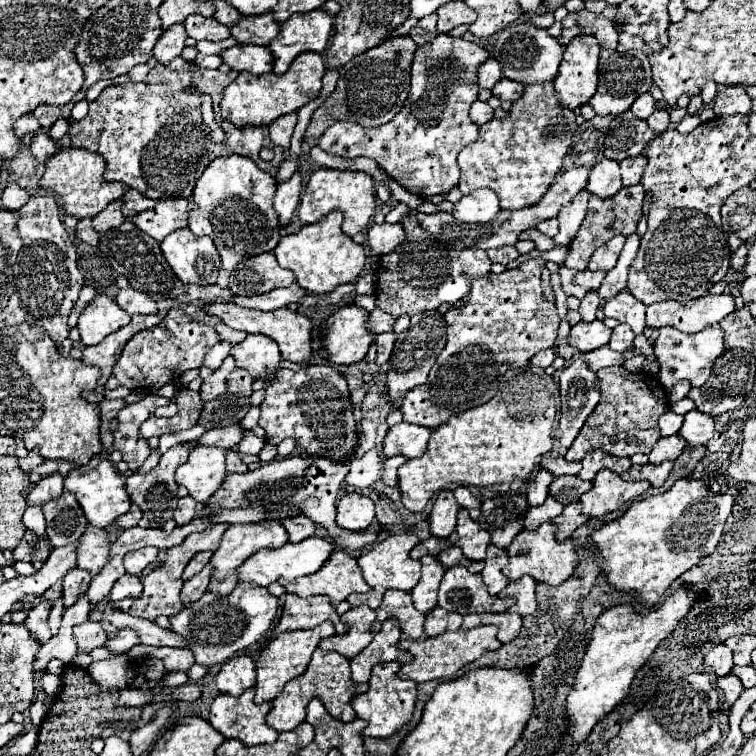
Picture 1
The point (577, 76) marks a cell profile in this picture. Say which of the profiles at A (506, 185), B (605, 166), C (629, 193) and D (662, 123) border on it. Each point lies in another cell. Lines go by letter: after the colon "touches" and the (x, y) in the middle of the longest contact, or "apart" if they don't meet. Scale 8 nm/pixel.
A: touches (557, 99)
B: apart
C: apart
D: apart

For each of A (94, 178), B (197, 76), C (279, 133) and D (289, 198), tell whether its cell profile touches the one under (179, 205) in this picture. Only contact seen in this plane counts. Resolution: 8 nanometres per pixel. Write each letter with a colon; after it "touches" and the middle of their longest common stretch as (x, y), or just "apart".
A: apart
B: touches (173, 197)
C: apart
D: apart

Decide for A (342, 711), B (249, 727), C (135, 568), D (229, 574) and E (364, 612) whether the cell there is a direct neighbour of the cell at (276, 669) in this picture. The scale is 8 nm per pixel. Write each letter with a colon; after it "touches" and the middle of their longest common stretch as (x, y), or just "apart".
A: touches (297, 677)
B: touches (256, 702)
C: apart
D: apart
E: touches (324, 638)

